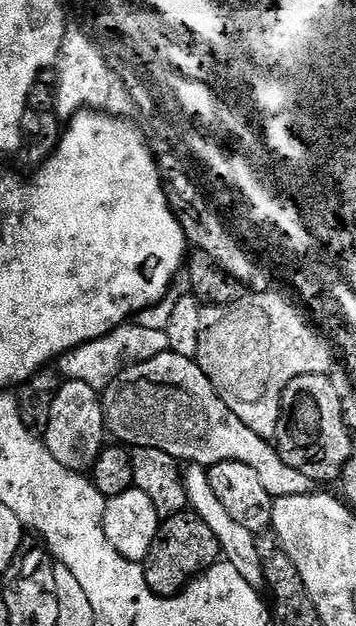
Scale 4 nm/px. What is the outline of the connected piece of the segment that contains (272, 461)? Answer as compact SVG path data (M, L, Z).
M172 349L164 351L159 357L151 357L151 361L130 363L118 371L116 379L103 392L103 406L108 434L112 438L114 435L117 438L114 440L118 444L128 445L130 448L163 449L163 453L171 453L171 457L182 464L196 465L206 469L219 465L220 462L242 462L243 465L249 465L259 473L264 488L274 500L307 495L314 490L313 480L305 477L299 469L293 469L270 440L252 432L227 407L196 359L183 357Z

